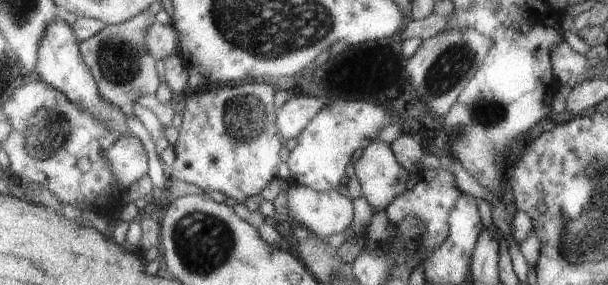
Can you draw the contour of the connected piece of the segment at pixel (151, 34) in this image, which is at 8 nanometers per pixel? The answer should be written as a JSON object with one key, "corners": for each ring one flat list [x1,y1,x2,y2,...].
{"corners":[[171,20,167,23,153,22,146,29,144,45,147,52,156,60,164,60,168,56,178,54,179,44,180,38]]}

